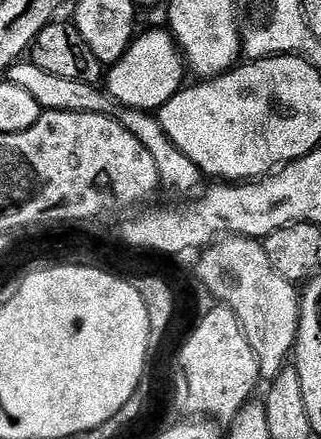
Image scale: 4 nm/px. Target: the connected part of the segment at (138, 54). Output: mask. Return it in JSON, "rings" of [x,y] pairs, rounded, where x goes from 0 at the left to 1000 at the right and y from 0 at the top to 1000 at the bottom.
{"rings":[[[511,62],[502,64],[483,66],[480,73],[452,73],[442,82],[436,75],[383,128],[349,146],[324,175],[321,198],[340,226],[380,246],[486,257],[542,214],[561,210],[579,189],[576,130],[564,125],[536,75]]]}

